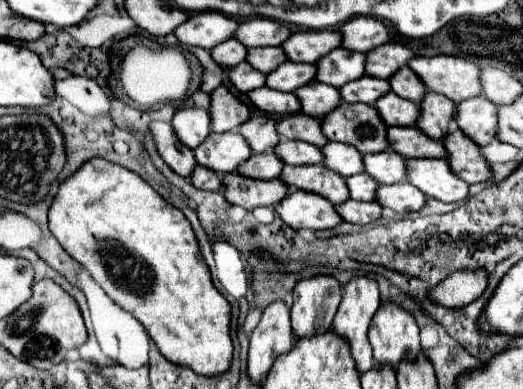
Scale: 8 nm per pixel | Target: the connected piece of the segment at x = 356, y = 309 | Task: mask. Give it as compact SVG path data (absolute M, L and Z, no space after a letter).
M356 276L352 278L344 288L342 288L342 302L338 306L338 312L334 316L332 328L336 334L344 336L350 342L352 348L352 356L358 364L360 372L366 372L374 366L374 356L370 354L370 342L368 342L368 324L372 314L376 312L376 308L380 306L380 290L378 290L378 282L370 276Z

